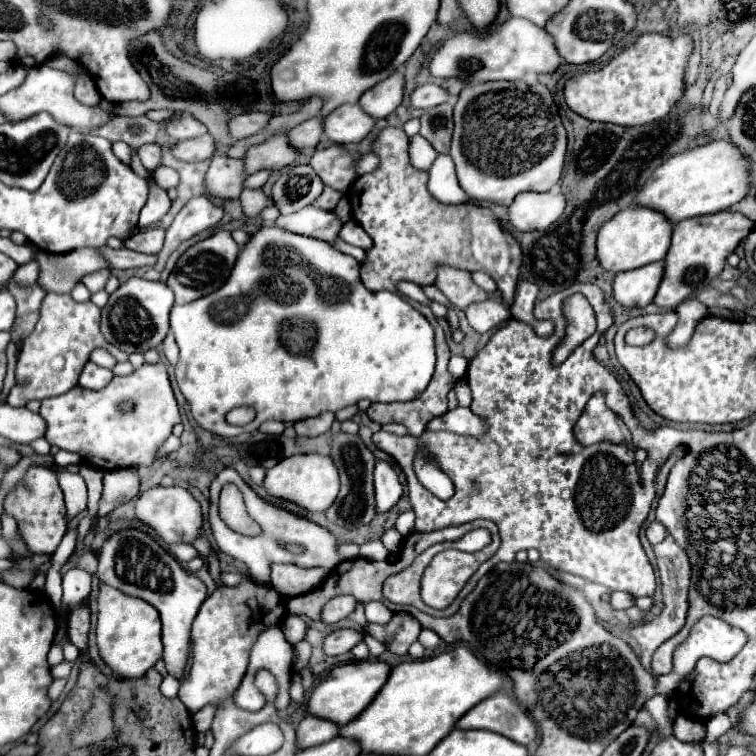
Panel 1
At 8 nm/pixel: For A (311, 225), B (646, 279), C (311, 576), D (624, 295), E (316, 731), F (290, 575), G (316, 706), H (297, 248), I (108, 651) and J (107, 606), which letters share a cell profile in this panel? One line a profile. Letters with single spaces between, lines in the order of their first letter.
A
B D
C F
E
G
H
I J

